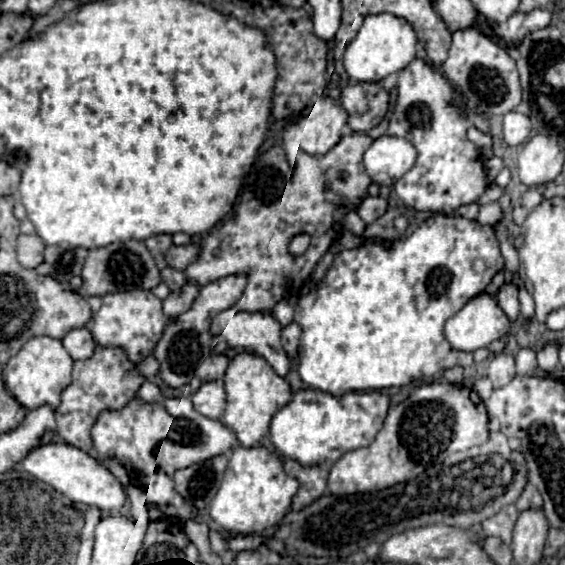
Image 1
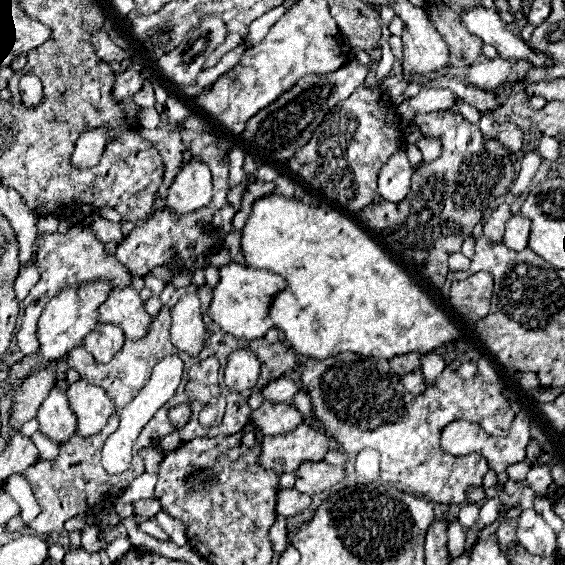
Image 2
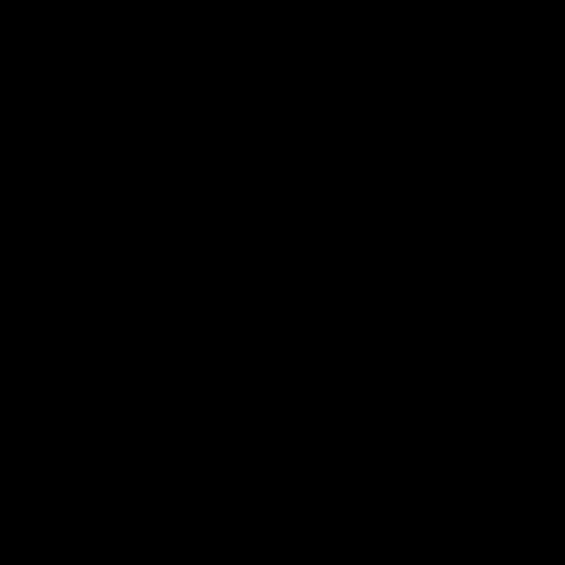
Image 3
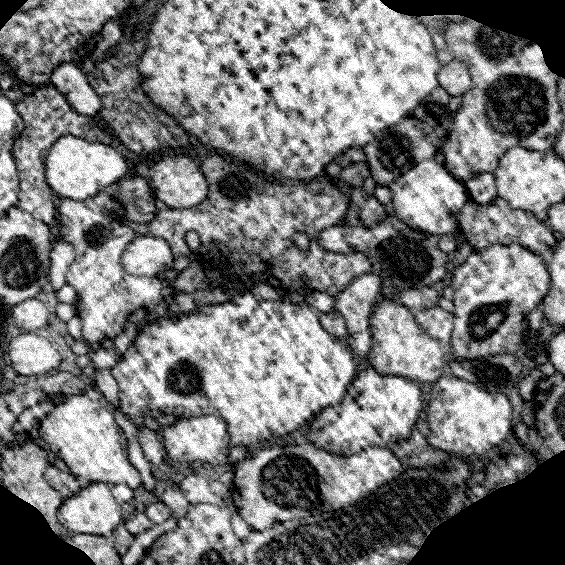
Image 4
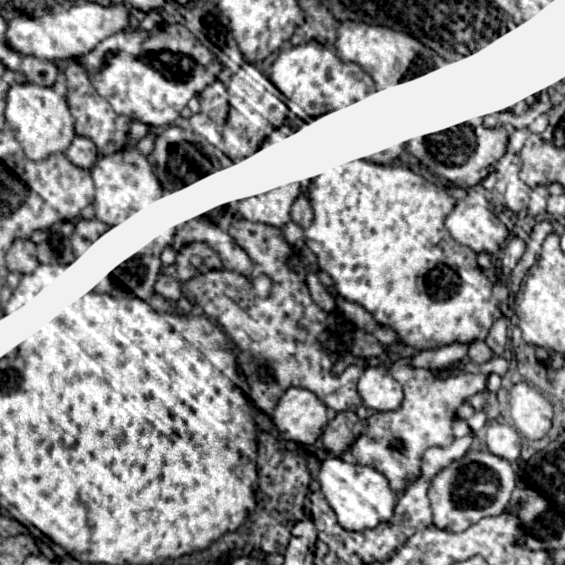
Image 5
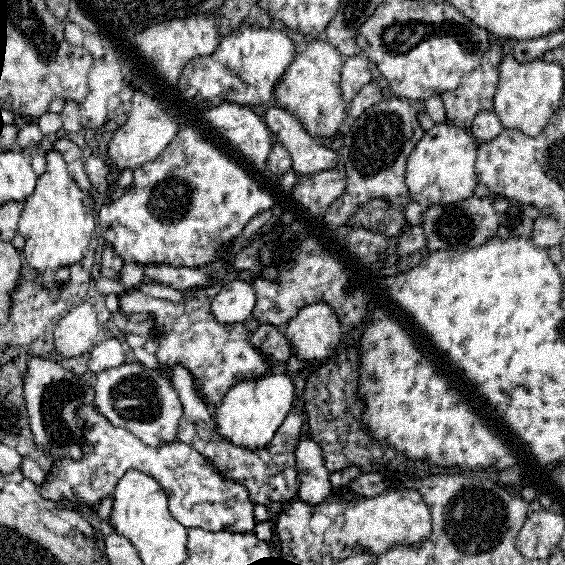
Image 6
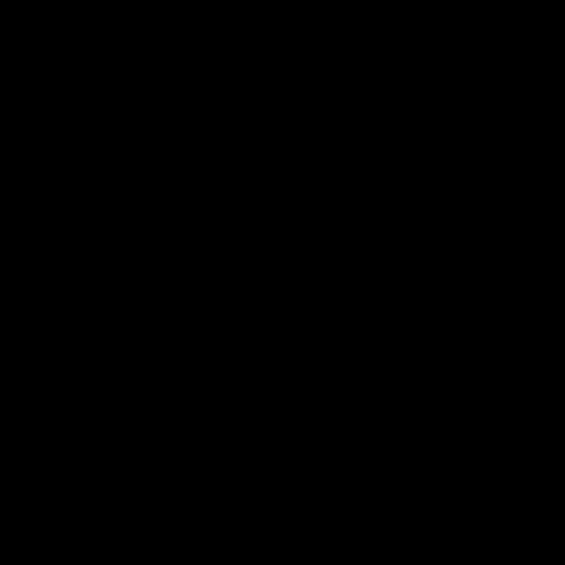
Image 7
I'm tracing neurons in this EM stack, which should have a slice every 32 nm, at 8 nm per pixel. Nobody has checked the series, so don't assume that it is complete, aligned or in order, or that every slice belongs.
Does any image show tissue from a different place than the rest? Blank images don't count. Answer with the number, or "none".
2

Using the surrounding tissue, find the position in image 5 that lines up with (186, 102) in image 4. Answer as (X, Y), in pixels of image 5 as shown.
(237, 464)

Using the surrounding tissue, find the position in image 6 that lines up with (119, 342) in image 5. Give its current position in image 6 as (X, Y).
(455, 297)

